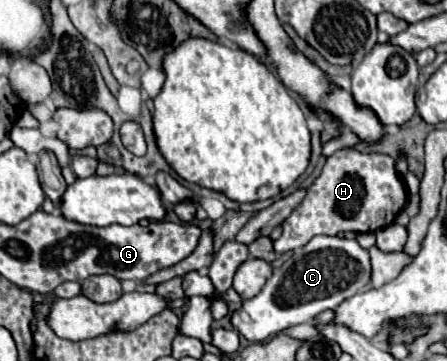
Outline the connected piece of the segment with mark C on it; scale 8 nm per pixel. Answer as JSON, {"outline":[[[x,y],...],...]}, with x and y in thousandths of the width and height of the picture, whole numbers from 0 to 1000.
{"outline":[[[705,651],[682,684],[660,690],[655,706],[611,751],[579,817],[544,834],[539,856],[517,867],[517,895],[557,945],[593,945],[642,906],[691,895],[718,861],[749,856],[772,823],[821,801],[826,784],[830,723],[821,690],[794,662]]]}

